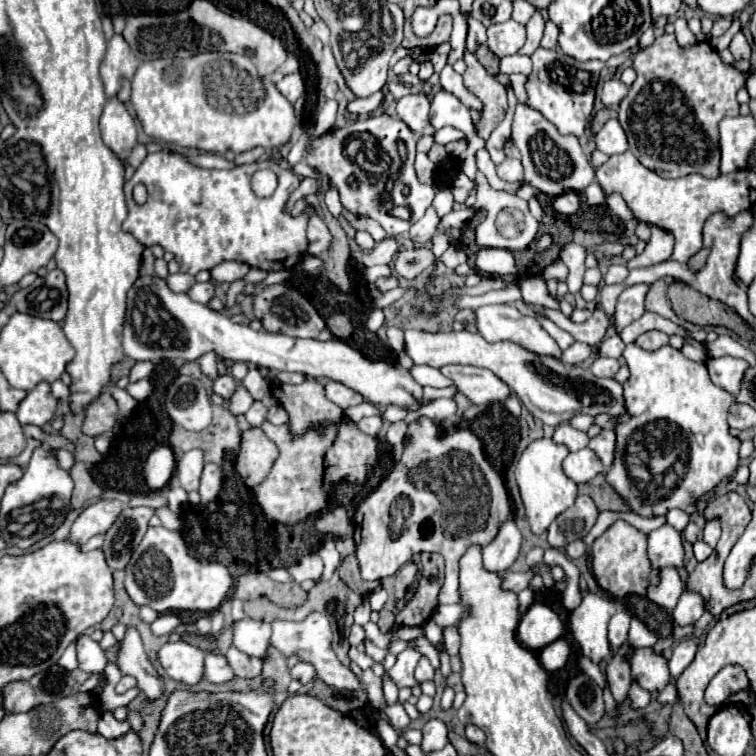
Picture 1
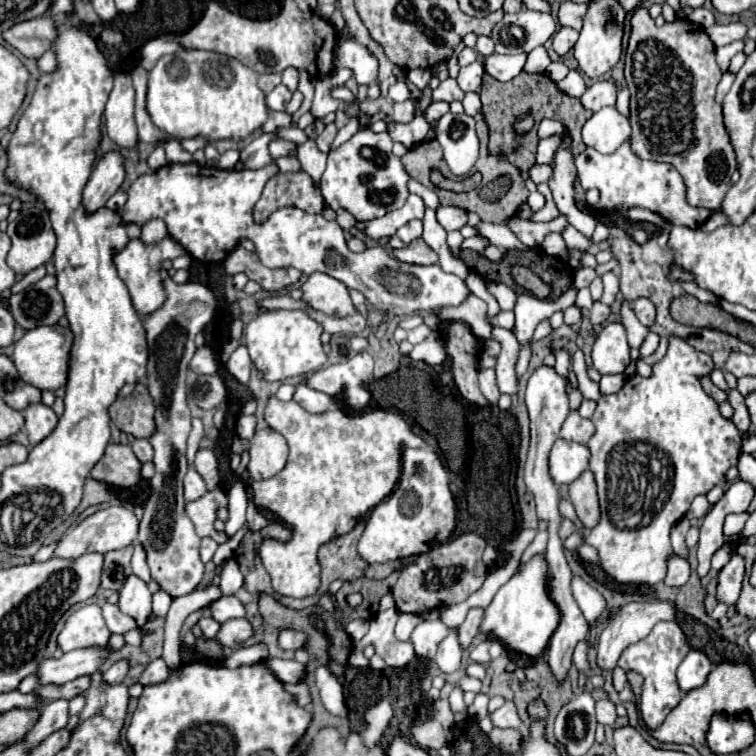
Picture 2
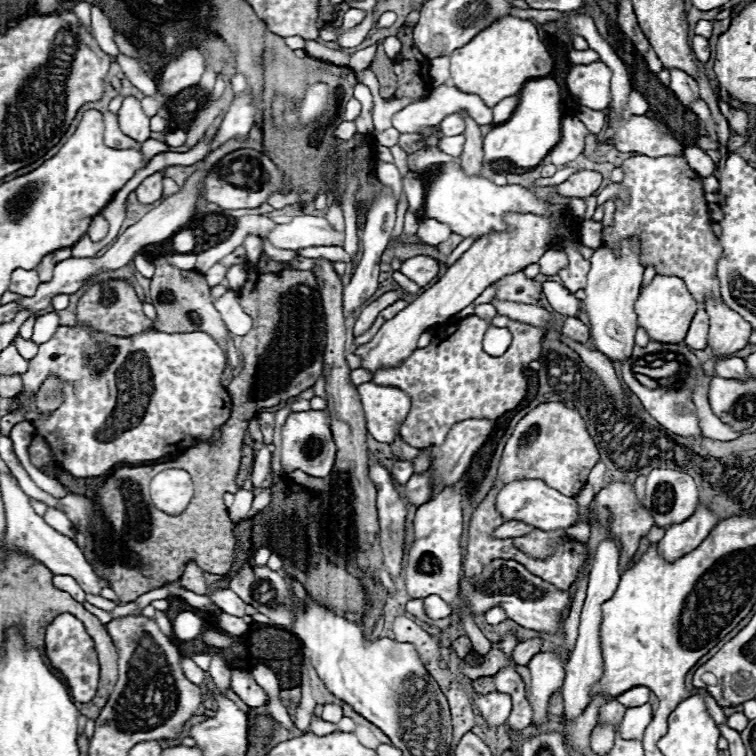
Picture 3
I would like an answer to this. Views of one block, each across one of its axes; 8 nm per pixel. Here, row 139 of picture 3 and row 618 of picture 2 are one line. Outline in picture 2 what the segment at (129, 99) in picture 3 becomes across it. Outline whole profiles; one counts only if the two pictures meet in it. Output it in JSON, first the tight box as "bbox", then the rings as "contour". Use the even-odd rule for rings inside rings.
{"bbox":[118,576,152,628],"contour":[[[130,576],[120,590],[118,608],[126,616],[132,616],[136,620],[138,628],[142,628],[148,622],[148,616],[152,612],[152,594],[150,594],[148,586],[140,578]]]}

